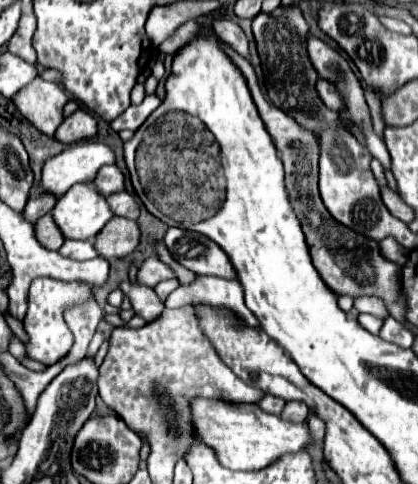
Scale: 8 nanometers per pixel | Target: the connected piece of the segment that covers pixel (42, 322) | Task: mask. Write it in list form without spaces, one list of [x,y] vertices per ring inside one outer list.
[[[39,277],[33,279],[29,289],[29,309],[25,315],[25,331],[29,335],[29,343],[25,345],[27,355],[35,361],[41,361],[45,365],[57,363],[73,345],[73,335],[63,319],[63,313],[69,305],[83,305],[93,295],[89,283],[79,281],[59,281],[53,277]]]

